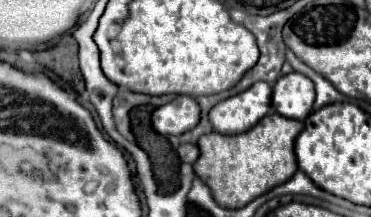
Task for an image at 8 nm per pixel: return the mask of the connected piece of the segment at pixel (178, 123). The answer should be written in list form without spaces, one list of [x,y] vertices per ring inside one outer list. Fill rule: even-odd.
[[[176,96],[152,114],[152,126],[162,136],[178,136],[194,128],[200,120],[200,108],[194,98]]]

